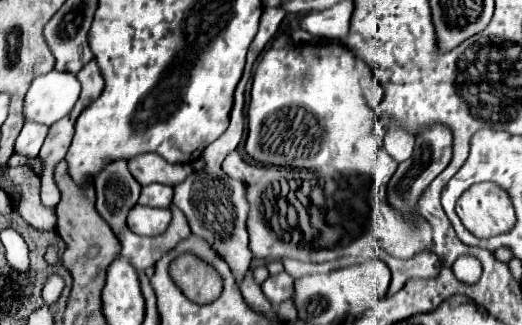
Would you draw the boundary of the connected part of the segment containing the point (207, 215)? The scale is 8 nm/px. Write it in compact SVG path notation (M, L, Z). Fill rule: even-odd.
M254 49L254 53L248 53L244 75L242 75L242 79L240 79L240 83L234 91L234 109L232 109L232 117L230 117L230 127L214 143L210 143L208 149L202 155L204 169L194 171L192 181L184 181L184 183L176 185L176 207L186 217L174 205L170 205L172 221L178 221L178 227L186 229L184 239L190 235L190 231L194 235L202 237L228 263L228 267L232 269L232 275L236 279L236 285L242 283L246 271L250 269L250 261L252 261L252 251L248 247L248 231L246 231L246 217L248 217L246 183L238 181L238 179L232 179L232 177L226 177L226 173L222 173L222 161L242 141L244 121L246 121L246 117L244 117L244 101L246 101L244 91L246 91L246 83L250 79L252 65L254 65L256 59L258 59L258 49ZM186 219L188 219L188 223L186 223Z

